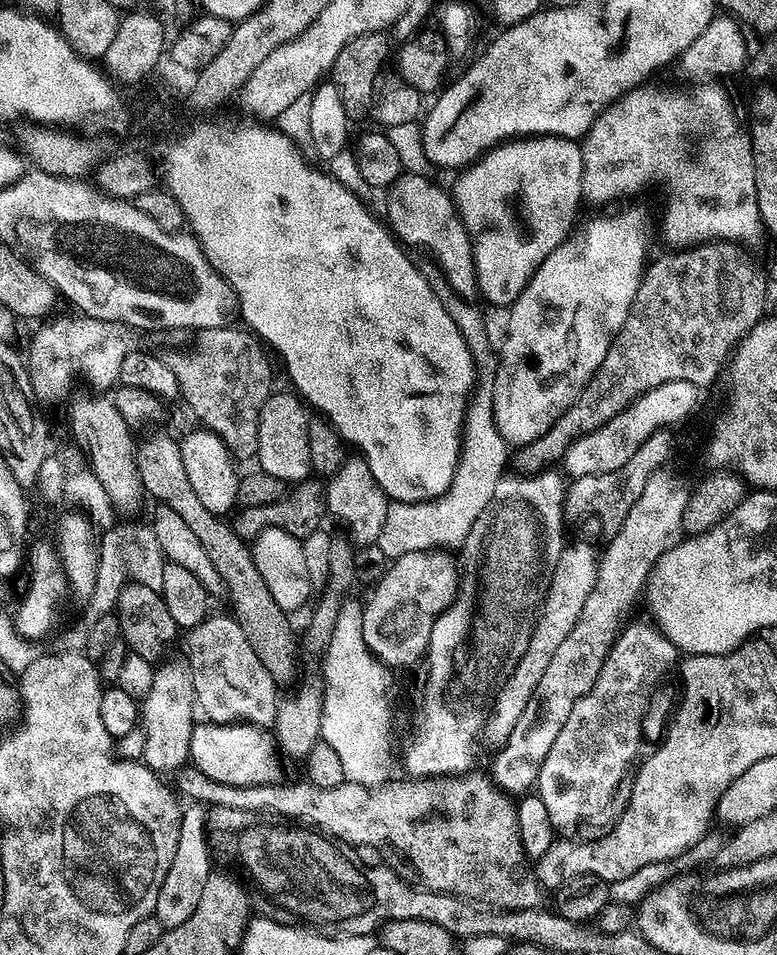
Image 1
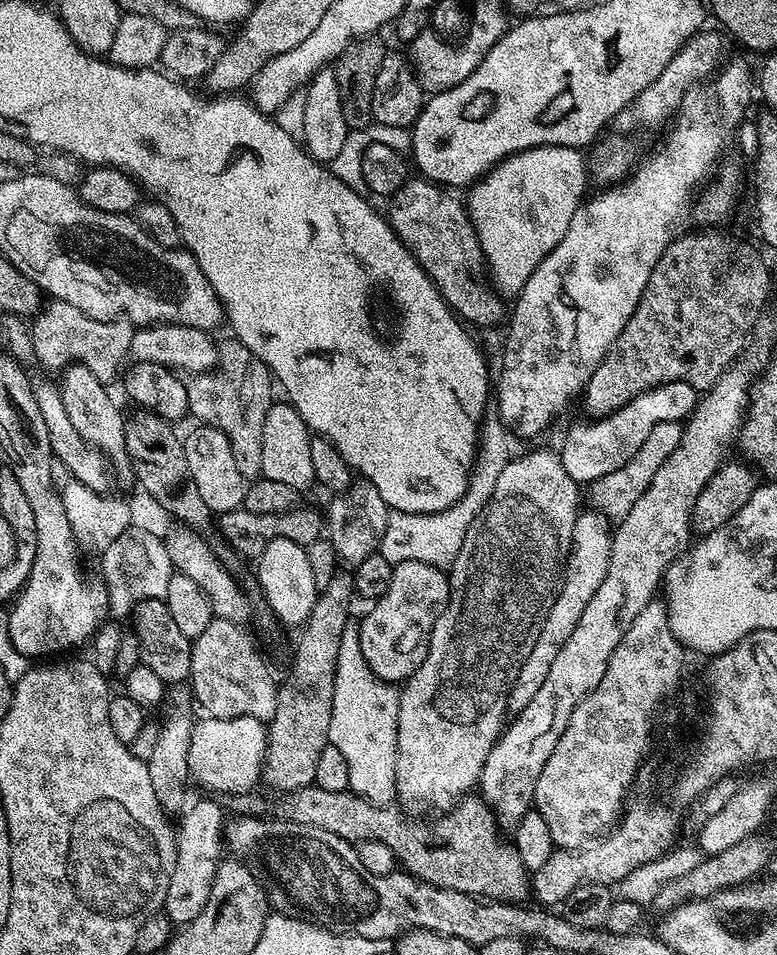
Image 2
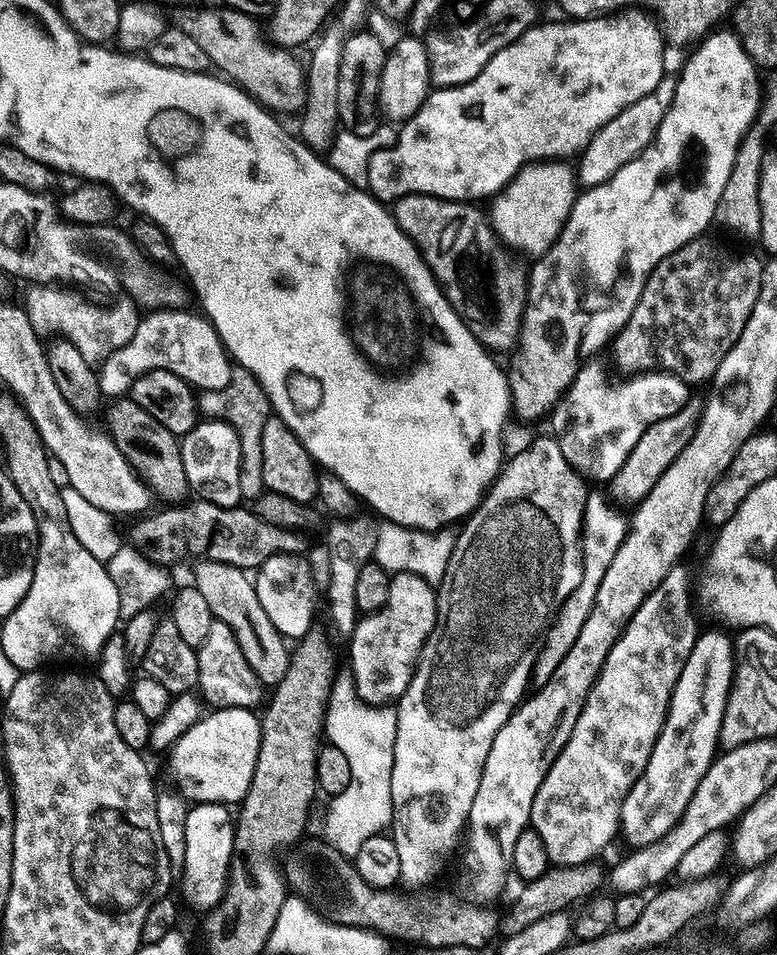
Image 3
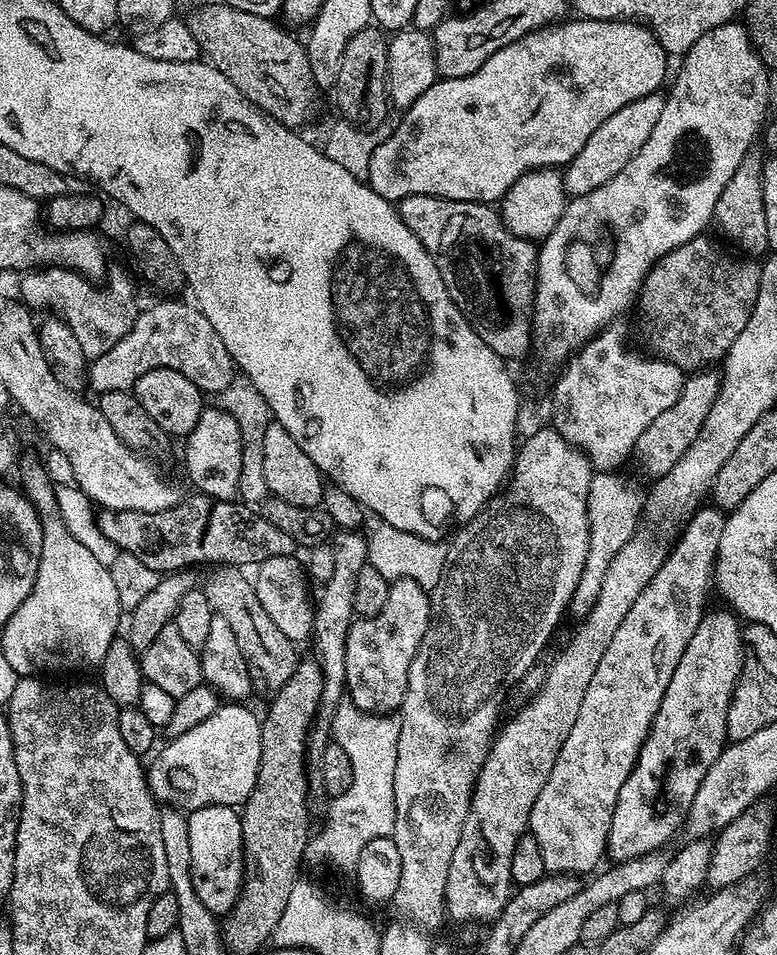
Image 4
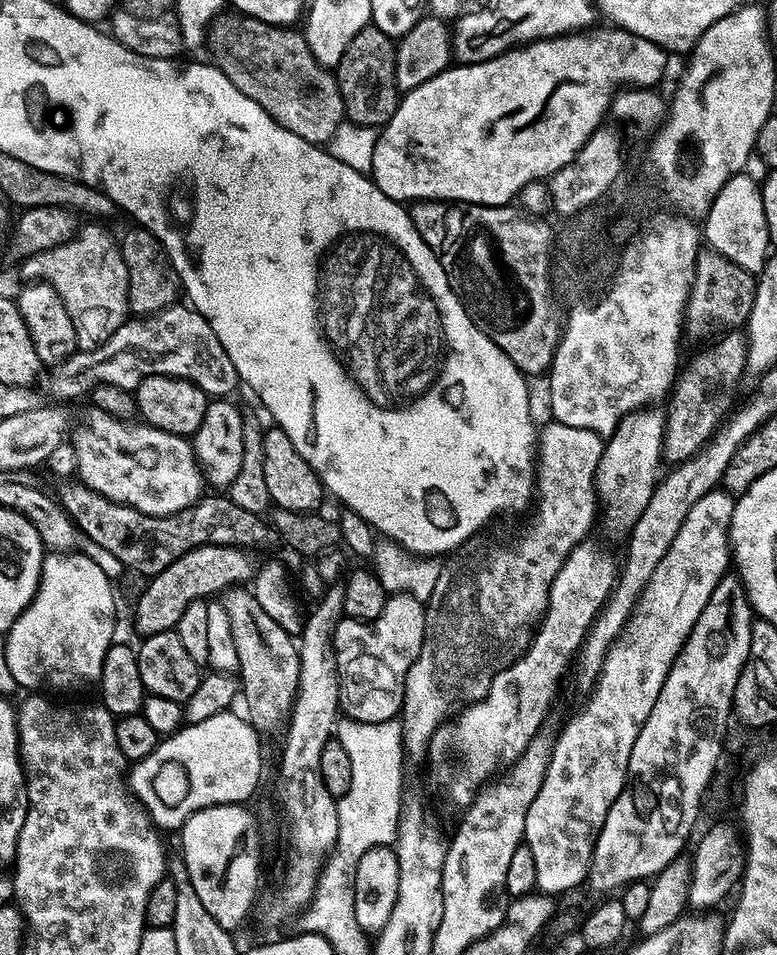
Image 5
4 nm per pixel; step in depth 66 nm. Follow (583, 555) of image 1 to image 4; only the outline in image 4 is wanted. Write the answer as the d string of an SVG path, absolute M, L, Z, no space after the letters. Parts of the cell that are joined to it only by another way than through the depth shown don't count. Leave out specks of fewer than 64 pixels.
M615 471L596 472L588 487L588 549L586 562L580 575L578 586L572 595L570 612L576 618L588 615L598 598L598 590L602 590L602 578L606 578L606 570L610 570L610 562L626 542L630 542L638 531L642 509L646 504L646 496L642 491L634 492L623 484Z

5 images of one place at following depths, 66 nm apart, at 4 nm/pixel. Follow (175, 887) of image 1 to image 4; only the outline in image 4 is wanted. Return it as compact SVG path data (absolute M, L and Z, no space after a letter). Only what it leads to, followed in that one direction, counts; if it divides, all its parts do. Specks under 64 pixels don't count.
M211 804L205 808L195 809L188 816L190 826L190 862L192 863L192 882L198 898L202 900L202 906L206 906L213 914L227 913L228 909L236 902L236 897L242 887L241 873L236 873L232 863L237 863L242 852L242 822L241 813L235 807L226 804Z

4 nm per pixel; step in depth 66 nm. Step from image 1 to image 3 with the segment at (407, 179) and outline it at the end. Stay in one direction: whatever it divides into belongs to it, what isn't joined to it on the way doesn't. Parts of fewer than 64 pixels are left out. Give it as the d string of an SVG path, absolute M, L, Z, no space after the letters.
M415 192L398 198L391 205L390 211L400 229L412 239L414 246L422 254L426 266L436 277L437 284L444 289L445 298L452 303L474 338L478 338L478 342L493 353L507 353L515 349L516 341L520 338L524 308L528 304L528 278L525 269L520 269L512 261L513 253L500 243L489 217L485 213L483 216L476 208L479 207L462 200L443 200Z

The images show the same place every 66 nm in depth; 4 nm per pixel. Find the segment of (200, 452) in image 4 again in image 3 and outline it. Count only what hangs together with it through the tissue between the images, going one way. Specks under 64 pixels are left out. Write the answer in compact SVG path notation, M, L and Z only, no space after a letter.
M201 419L190 429L186 435L179 437L180 453L182 462L186 466L186 478L188 487L199 499L206 502L214 502L214 506L226 506L227 508L237 507L242 500L242 489L240 488L240 463L242 462L242 450L238 442L238 434L226 422L221 420Z

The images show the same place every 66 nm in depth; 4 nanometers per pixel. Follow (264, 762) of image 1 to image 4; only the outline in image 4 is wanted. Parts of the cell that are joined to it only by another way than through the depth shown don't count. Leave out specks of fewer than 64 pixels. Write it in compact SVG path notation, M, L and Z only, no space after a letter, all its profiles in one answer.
M228 702L205 721L159 749L160 757L146 768L148 788L157 801L176 795L181 809L195 810L211 804L243 805L256 788L262 758L261 721L243 703Z

